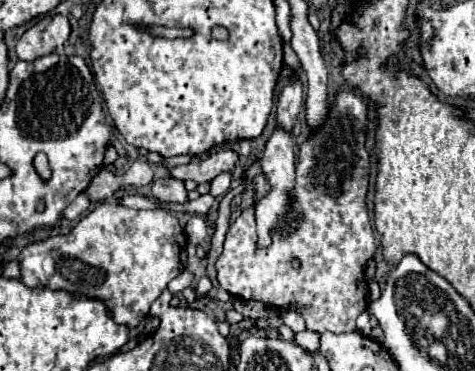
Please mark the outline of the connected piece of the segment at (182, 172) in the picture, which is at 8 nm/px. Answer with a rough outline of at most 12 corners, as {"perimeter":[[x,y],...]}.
{"perimeter":[[218,150],[186,166],[168,168],[178,180],[212,182],[238,162],[234,150]]}

